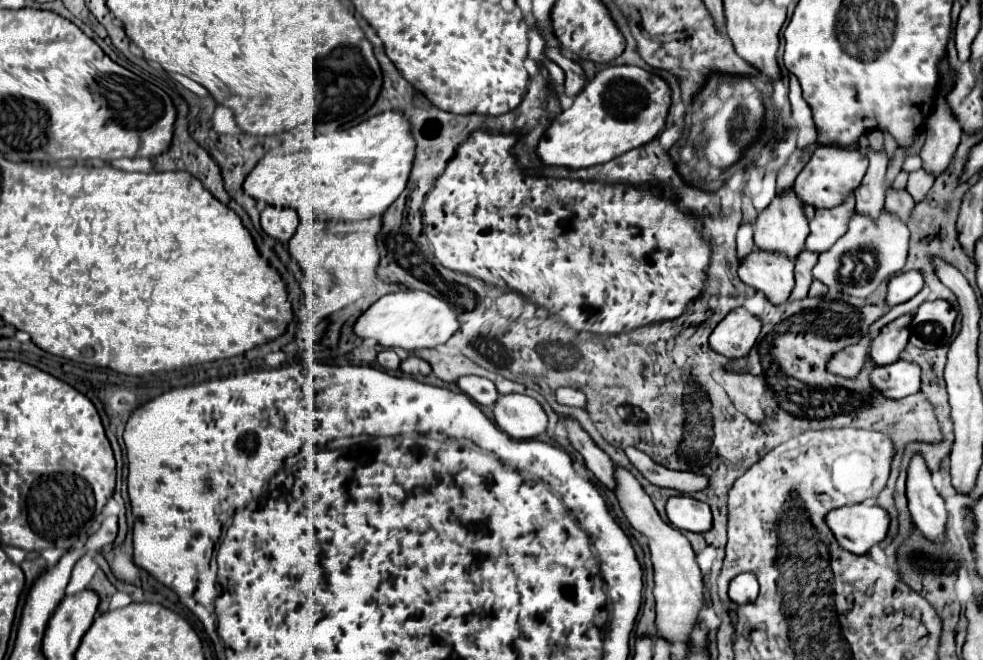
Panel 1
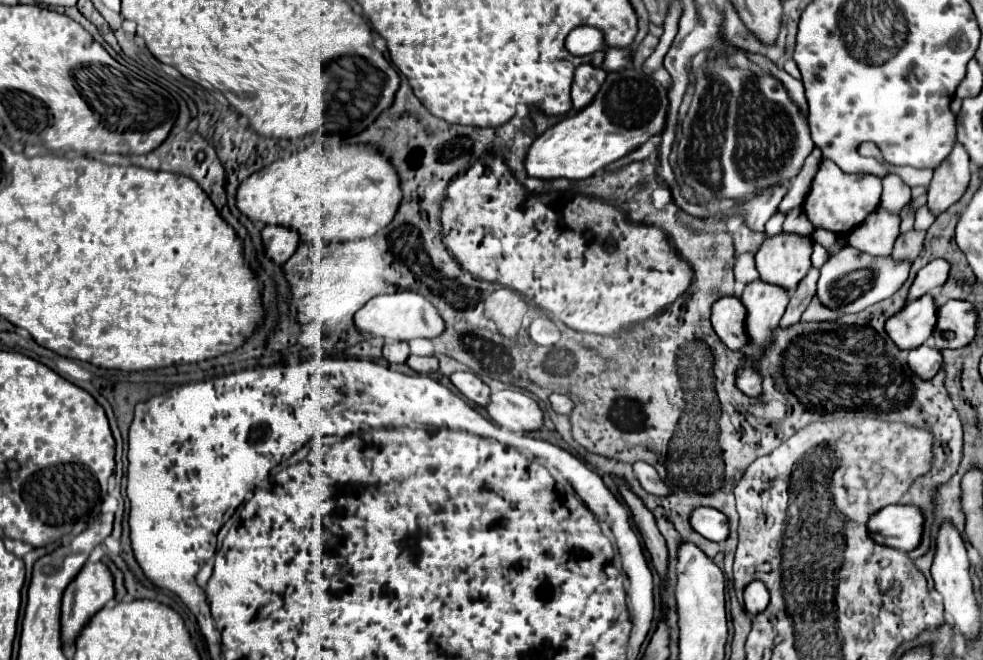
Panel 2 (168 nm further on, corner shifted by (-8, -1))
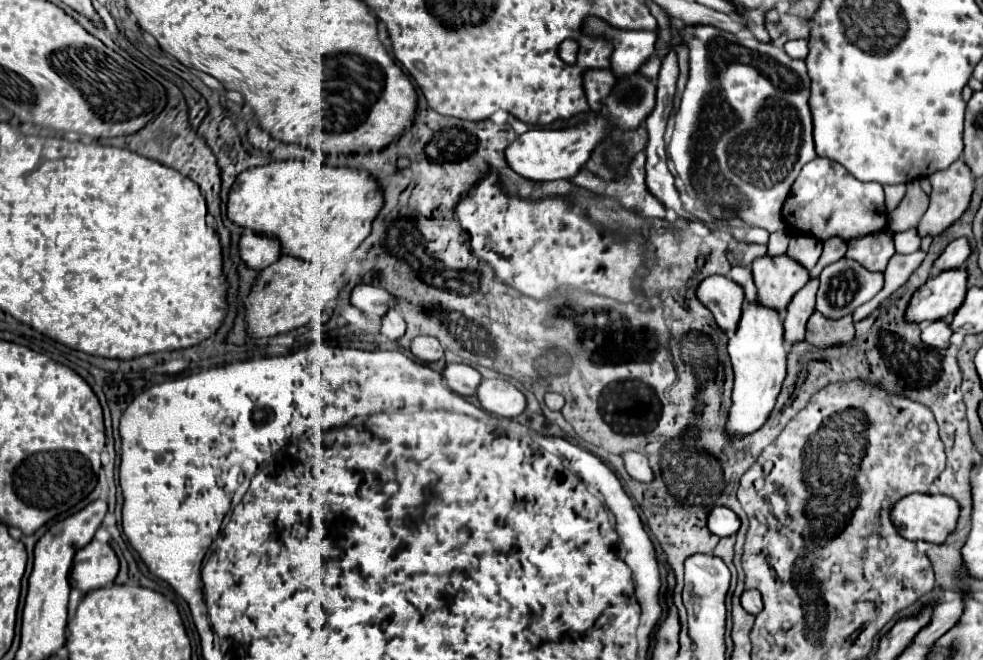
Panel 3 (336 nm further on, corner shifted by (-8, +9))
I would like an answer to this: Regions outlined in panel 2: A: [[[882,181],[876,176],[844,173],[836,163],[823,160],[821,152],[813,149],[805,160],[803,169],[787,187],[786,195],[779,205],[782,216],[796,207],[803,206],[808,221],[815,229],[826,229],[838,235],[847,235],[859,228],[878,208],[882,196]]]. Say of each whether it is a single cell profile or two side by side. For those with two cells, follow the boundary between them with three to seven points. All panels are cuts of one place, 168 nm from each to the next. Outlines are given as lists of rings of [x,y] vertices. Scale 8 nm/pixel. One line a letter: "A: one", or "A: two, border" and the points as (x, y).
A: two, border (822, 159), (809, 184), (803, 205)

